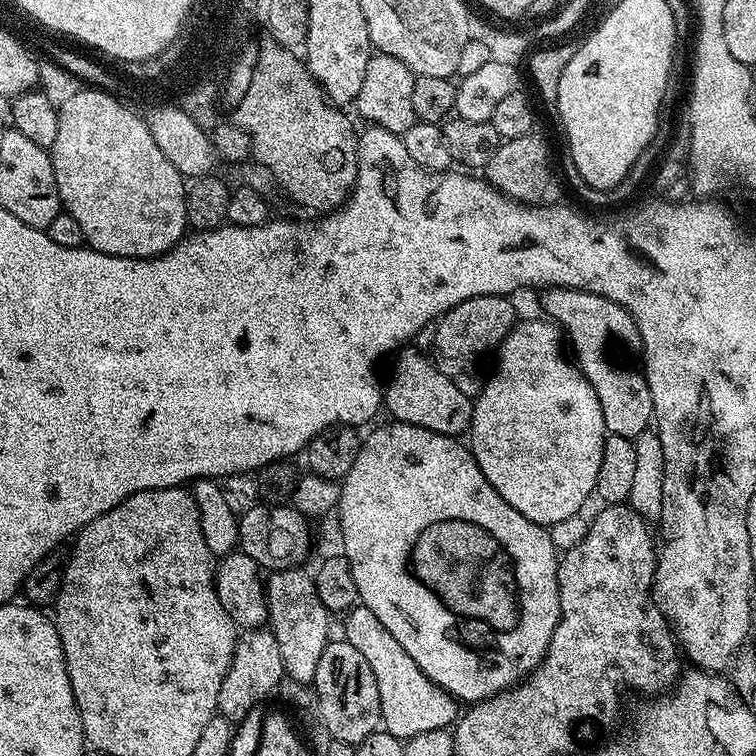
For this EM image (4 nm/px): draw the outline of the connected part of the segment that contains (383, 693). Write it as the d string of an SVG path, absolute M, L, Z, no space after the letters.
M357 606L343 617L343 639L347 640L362 658L366 658L370 670L374 670L374 682L378 682L378 702L380 703L380 718L383 731L396 736L401 742L408 740L414 734L423 734L426 730L438 730L448 728L457 719L458 701L446 690L439 688L398 646L398 638L374 618L374 614L368 608Z

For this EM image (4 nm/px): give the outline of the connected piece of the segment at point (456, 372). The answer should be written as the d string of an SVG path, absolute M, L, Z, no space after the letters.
M475 296L458 302L449 312L435 321L436 333L432 344L436 347L434 359L442 374L462 390L462 394L475 398L484 386L485 377L480 376L484 359L491 357L499 349L508 333L516 327L518 315L513 301L506 296Z

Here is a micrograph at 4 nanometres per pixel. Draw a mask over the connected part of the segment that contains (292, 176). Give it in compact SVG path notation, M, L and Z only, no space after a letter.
M268 42L268 45L259 49L259 55L254 61L256 69L252 72L252 88L248 88L244 92L244 97L240 100L240 105L236 108L236 117L234 123L242 130L248 132L250 142L252 143L251 155L256 158L257 162L280 183L280 188L296 203L301 204L304 208L313 208L313 213L327 214L335 212L345 200L352 194L352 188L356 185L356 146L358 143L357 129L352 129L352 124L327 100L325 89L322 87L319 80L313 76L307 63L293 49L280 47L275 42Z

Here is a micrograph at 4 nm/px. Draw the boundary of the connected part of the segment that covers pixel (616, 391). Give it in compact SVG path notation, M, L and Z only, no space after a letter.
M550 288L543 296L543 315L560 325L580 373L590 382L590 386L594 386L594 394L598 394L605 429L613 436L635 441L636 437L649 431L654 417L650 386L643 371L628 361L631 356L641 355L640 335L634 318L622 306L618 306L618 302L586 290Z

